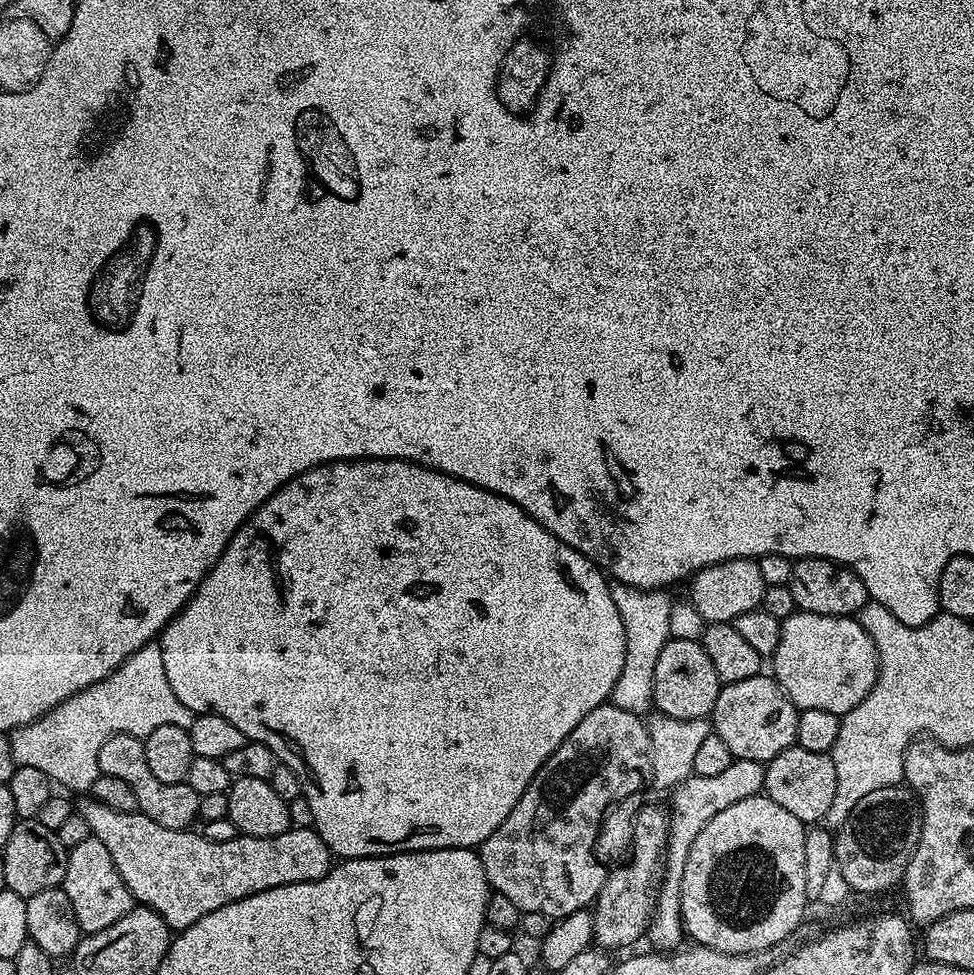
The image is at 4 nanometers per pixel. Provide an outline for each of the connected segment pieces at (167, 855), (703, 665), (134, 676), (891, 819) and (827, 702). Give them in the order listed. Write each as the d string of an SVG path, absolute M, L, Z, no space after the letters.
M84 799L78 804L78 814L86 818L90 835L102 842L106 850L110 850L110 858L114 858L114 866L122 882L130 890L133 901L137 905L154 910L173 930L194 926L198 918L206 918L206 914L214 914L214 910L230 902L262 894L262 890L320 880L334 866L332 851L326 846L326 842L322 842L322 838L312 826L293 826L274 838L254 838L237 834L230 842L215 844L196 830L170 830L166 826L158 826L158 822L154 822L139 810L118 812L110 810L108 806L102 806L102 802L97 800Z
M669 638L666 646L662 646L662 654L658 654L658 666L654 666L652 695L655 711L659 715L679 720L703 720L711 717L721 687L718 674L714 674L714 666L710 662L710 654L706 654L700 640Z
M153 642L142 646L133 656L128 656L114 670L111 676L102 682L92 684L86 690L66 698L57 708L50 709L42 718L30 722L21 728L13 728L10 733L12 753L17 766L34 766L34 770L42 770L51 778L53 785L60 784L69 793L87 793L94 786L98 770L98 750L111 738L118 734L130 734L141 738L154 734L158 726L182 726L188 729L192 725L194 713L182 702L178 702L178 694L170 690L170 682L166 679L166 666L162 663L162 650L159 643Z
M907 786L874 790L874 794L866 794L866 798L862 798L862 802L858 802L854 810L850 810L850 818L846 818L846 822L842 822L842 826L834 832L834 867L841 871L842 878L853 893L888 892L895 884L897 887L903 881L904 871L920 837L920 814L918 801L912 789Z
M795 611L790 618L786 618L780 622L780 637L778 638L778 650L774 650L774 654L770 658L771 675L774 677L777 685L788 695L788 701L795 704L800 710L826 710L830 714L843 718L850 710L854 710L866 698L866 694L870 694L870 690L876 684L876 679L880 673L880 655L876 652L874 642L870 638L870 634L866 634L866 630L862 630L859 619L851 616L823 616L822 614L810 614L809 612Z

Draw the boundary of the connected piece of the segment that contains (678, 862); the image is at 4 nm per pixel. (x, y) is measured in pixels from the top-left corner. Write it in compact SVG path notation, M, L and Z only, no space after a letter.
M733 759L732 765L723 774L718 774L718 778L691 775L683 784L671 789L672 804L670 803L668 814L668 850L664 853L664 878L660 882L652 922L646 933L647 939L652 939L653 949L676 950L685 943L684 920L680 916L680 887L690 846L694 846L694 838L698 838L702 826L706 826L706 822L714 818L714 814L722 814L726 806L734 806L734 802L742 802L742 798L763 793L764 770L765 765L759 760Z

